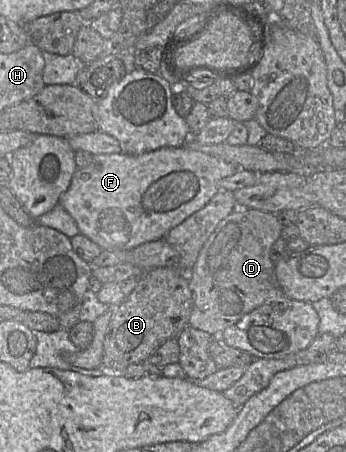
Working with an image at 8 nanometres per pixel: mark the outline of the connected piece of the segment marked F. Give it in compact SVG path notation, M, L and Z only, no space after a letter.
M184 146L162 147L140 155L128 155L124 153L93 155L93 159L87 167L76 170L72 177L69 188L59 198L59 204L62 205L62 207L75 220L80 233L86 238L89 238L91 241L96 243L102 249L102 251L130 251L146 242L151 242L165 238L172 229L176 228L191 215L204 208L220 190L220 182L224 178L234 175L239 170L240 167L236 164L226 162L222 159L215 158L200 151L185 148Z

